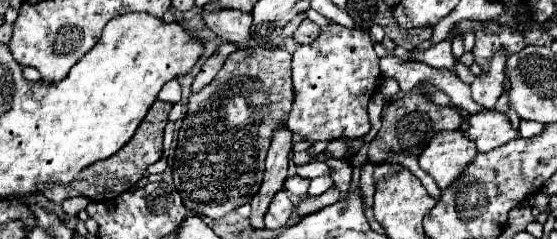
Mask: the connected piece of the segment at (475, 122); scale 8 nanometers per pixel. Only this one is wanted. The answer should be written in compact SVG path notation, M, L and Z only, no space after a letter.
M483 110L479 114L473 114L469 116L467 124L469 128L463 134L471 142L475 142L479 152L489 152L519 136L519 132L513 130L509 118L495 110Z

